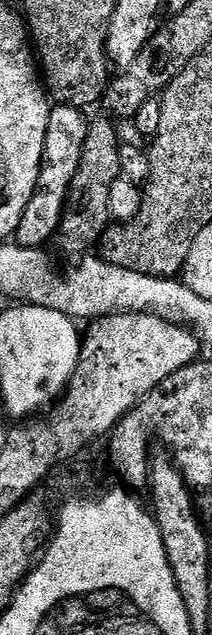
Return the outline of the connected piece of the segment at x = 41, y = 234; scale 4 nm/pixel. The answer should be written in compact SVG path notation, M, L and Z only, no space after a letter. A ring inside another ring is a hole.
M55 105L50 112L48 120L48 132L44 140L44 156L40 176L36 184L36 192L32 192L32 200L28 200L28 208L24 208L24 216L20 217L17 228L16 242L19 246L45 247L46 241L51 241L52 235L57 231L58 224L62 219L62 212L66 207L66 197L72 184L72 176L76 176L76 168L80 168L80 156L84 152L84 140L90 131L88 118L85 118L83 111L76 106Z

